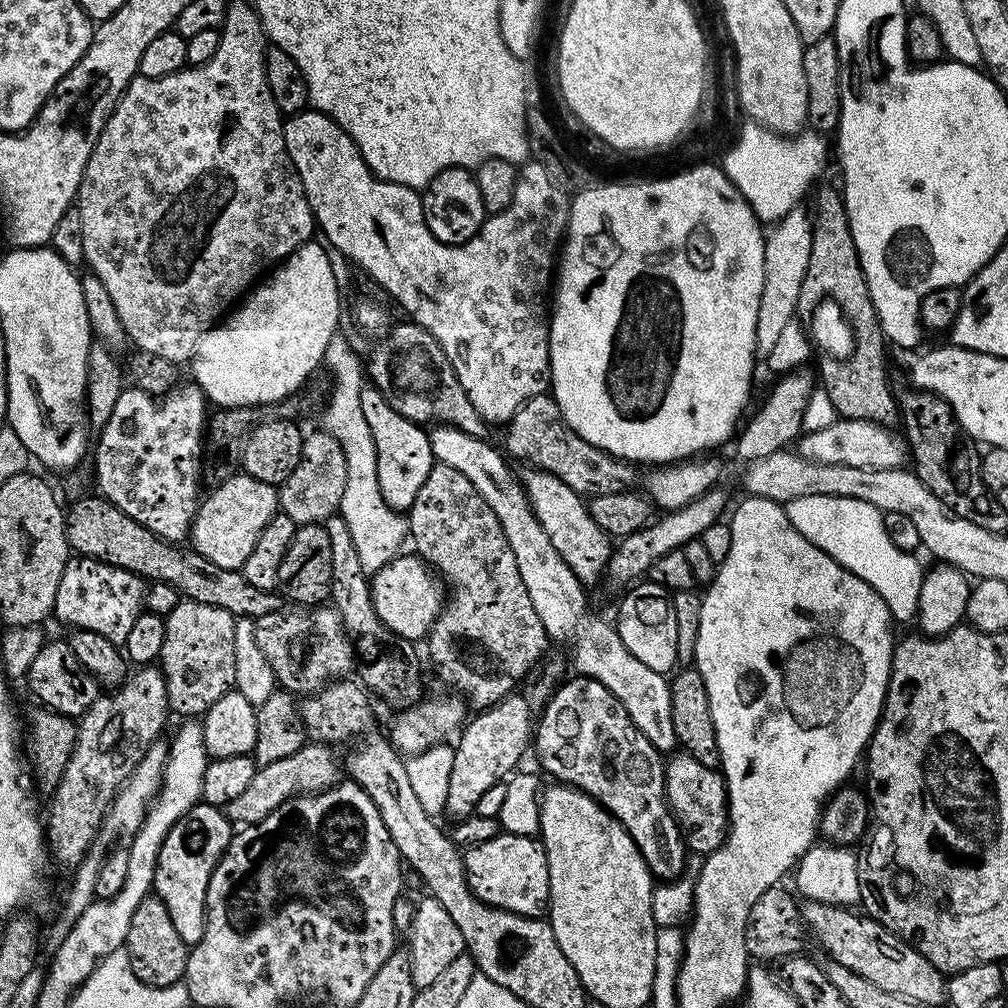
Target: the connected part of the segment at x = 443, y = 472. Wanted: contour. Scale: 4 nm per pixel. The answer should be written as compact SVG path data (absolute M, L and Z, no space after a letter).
M439 462L433 463L430 474L426 474L426 482L422 482L422 490L418 490L418 498L414 498L414 506L408 509L406 519L410 540L416 543L415 555L433 569L449 589L456 588L456 593L447 597L440 617L428 631L428 656L441 682L449 684L453 688L449 689L463 698L469 709L491 708L517 691L516 683L545 659L544 651L550 647L542 618L538 618L526 582L522 582L522 574L518 574L518 561L514 558L514 550L510 550L510 542L506 542L502 522L498 522L494 510L490 510L486 498L474 490L466 474Z

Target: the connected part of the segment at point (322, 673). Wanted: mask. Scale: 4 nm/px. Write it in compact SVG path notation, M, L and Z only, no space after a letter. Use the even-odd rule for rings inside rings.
M292 606L289 609L289 612L281 610L255 617L254 638L258 638L258 646L262 654L266 654L270 670L274 670L277 685L293 694L311 694L329 682L347 677L344 675L351 670L352 664L354 668L354 649L336 609L331 606Z

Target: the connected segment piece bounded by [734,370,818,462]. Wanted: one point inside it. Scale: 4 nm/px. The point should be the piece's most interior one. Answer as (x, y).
(781, 419)

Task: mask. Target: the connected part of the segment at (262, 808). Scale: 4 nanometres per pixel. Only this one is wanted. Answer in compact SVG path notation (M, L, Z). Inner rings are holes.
M308 742L298 754L290 754L290 758L282 758L278 762L270 762L270 766L259 766L256 769L250 787L234 801L224 806L224 813L236 826L247 826L262 822L266 814L278 810L293 796L305 792L315 794L331 788L342 776L342 768L336 765L336 756L331 752L329 745L324 742Z

